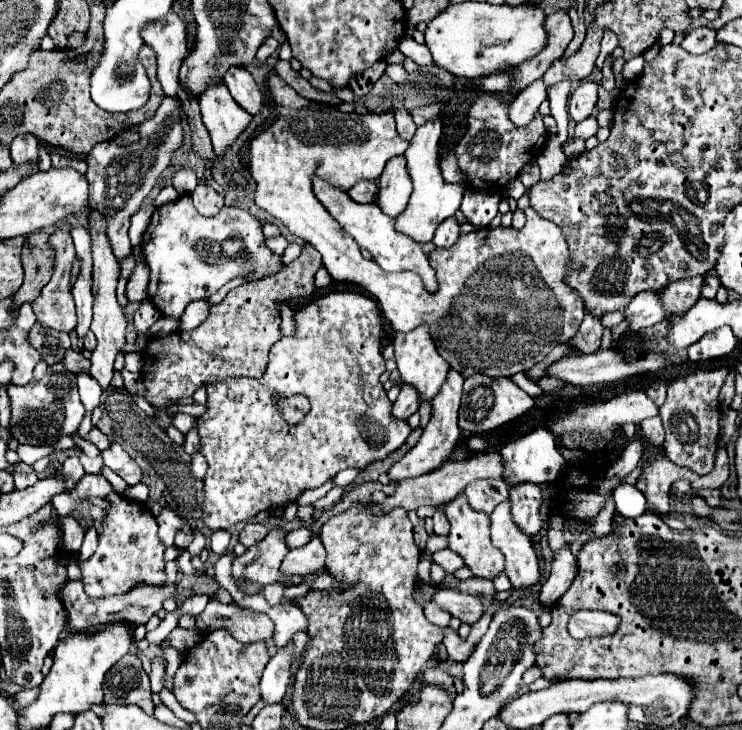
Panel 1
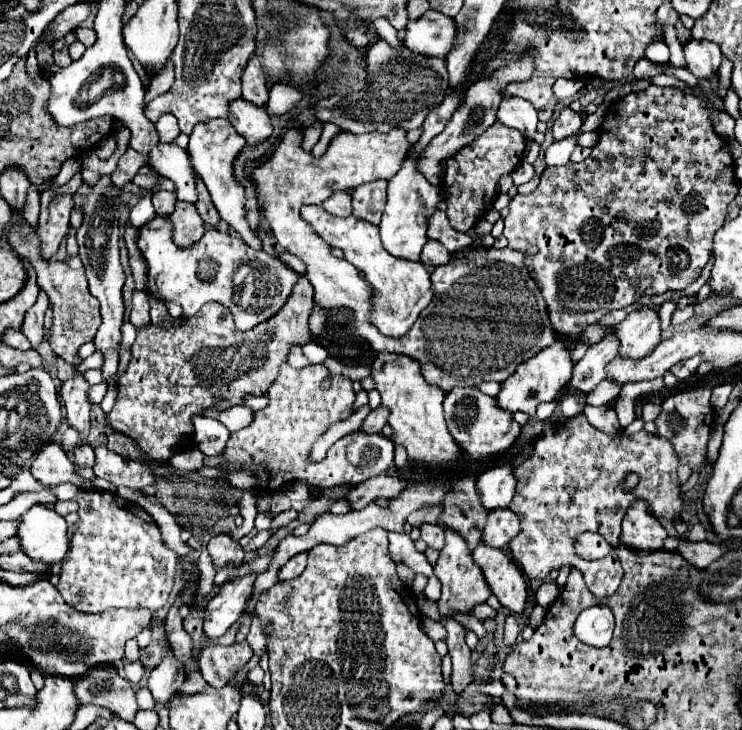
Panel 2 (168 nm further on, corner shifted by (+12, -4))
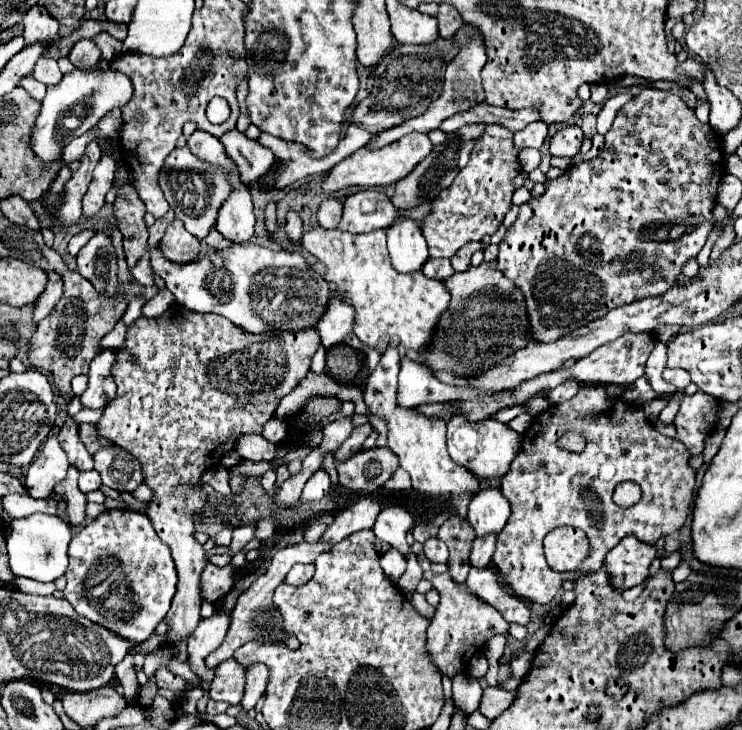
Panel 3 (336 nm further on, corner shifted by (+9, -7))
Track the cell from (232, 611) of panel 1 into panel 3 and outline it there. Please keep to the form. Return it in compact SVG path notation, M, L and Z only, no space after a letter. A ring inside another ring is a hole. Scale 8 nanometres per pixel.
M229 658L213 668L215 678L211 680L209 696L211 700L225 700L229 704L239 704L245 694L245 666L235 658Z

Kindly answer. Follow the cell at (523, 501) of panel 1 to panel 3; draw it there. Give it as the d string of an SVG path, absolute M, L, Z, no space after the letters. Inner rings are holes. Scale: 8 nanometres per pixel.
M487 534L487 536L475 538L473 550L471 550L471 566L487 566L487 564L491 564L495 544L497 544L497 534Z

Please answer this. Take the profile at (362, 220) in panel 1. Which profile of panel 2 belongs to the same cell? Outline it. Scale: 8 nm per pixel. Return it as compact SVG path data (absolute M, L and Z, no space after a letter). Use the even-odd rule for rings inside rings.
M304 205L300 209L302 219L312 227L316 235L320 235L330 247L342 249L344 259L352 263L358 271L364 273L364 279L370 283L374 289L372 295L372 313L370 313L370 323L378 327L388 337L398 339L400 335L408 333L408 329L414 325L418 315L428 307L428 303L434 297L430 273L420 261L404 261L398 257L392 257L380 241L378 227L364 223L356 217L334 217L326 213L320 205Z

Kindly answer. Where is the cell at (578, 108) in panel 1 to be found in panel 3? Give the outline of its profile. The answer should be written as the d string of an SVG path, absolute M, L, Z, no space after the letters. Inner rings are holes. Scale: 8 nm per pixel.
M567 124L565 128L561 128L557 134L553 134L551 138L551 156L567 156L573 158L583 142L583 130L575 124Z

